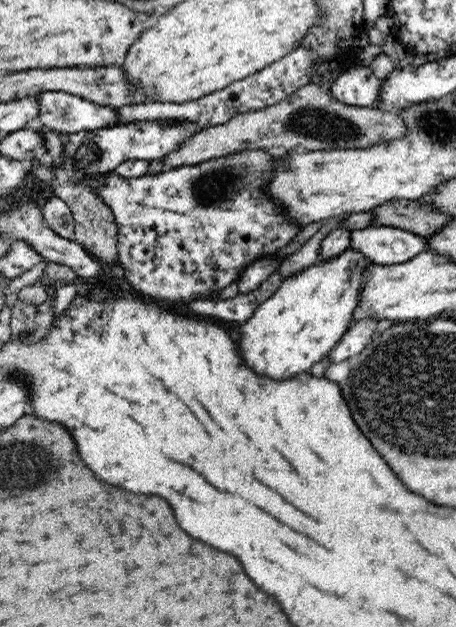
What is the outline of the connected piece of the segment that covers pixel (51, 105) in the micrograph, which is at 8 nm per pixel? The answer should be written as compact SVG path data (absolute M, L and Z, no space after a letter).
M39 91L35 98L39 106L36 122L53 131L72 134L122 124L117 109L97 105L72 93Z

